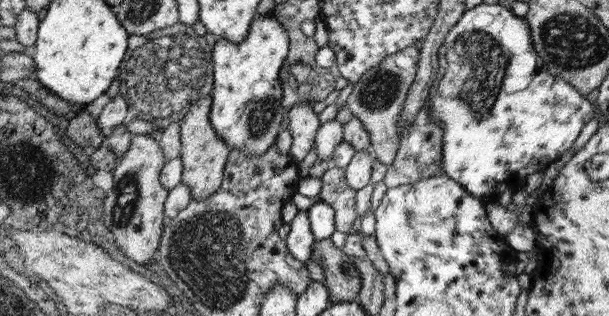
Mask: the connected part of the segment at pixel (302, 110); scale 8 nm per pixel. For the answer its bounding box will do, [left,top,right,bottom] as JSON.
[287,101,321,162]

